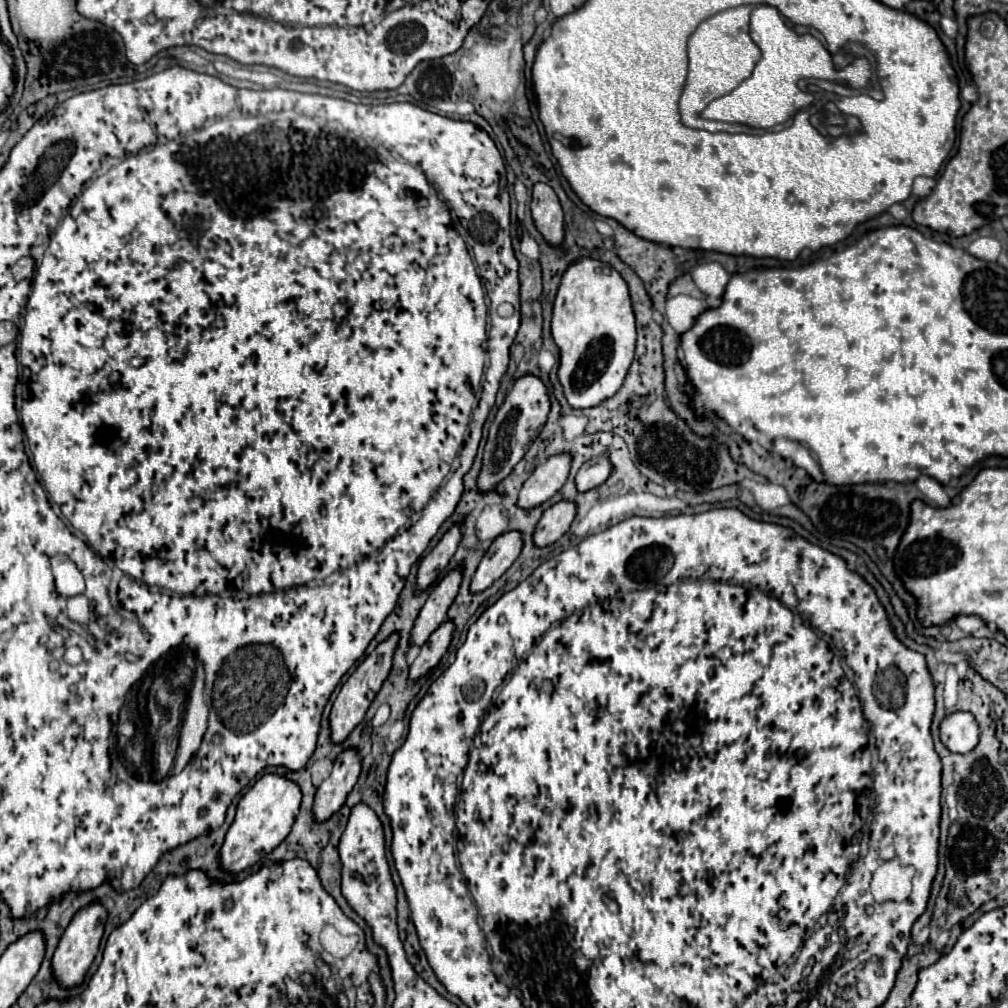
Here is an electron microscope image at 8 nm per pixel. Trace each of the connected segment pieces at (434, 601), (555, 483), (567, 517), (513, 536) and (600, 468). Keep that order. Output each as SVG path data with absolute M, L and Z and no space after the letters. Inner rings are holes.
M450 570L430 592L424 608L420 610L416 624L412 628L410 642L416 646L422 646L428 636L446 620L446 612L452 604L452 600L458 594L458 586L462 584L462 570Z
M554 454L524 482L518 498L520 508L534 508L552 498L566 482L570 472L570 454Z
M558 502L554 506L550 506L534 532L534 544L536 546L548 546L552 542L556 542L564 532L568 532L570 524L576 518L576 508L574 502Z
M510 530L506 534L500 534L494 540L494 544L490 546L490 550L484 554L476 574L472 576L470 590L472 592L482 592L494 580L498 580L512 566L512 562L518 558L518 554L522 550L522 544L524 544L522 534L518 534L518 530Z
M600 454L598 458L592 458L582 464L582 468L576 474L576 488L580 492L596 488L602 482L606 482L610 478L610 474L612 474L610 460L606 458L606 454Z

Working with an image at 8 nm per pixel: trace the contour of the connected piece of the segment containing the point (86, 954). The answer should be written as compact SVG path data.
M92 902L90 906L86 906L86 910L78 910L78 914L74 914L74 922L70 922L70 926L66 928L66 934L62 934L60 944L52 958L52 968L54 968L56 980L60 982L60 986L68 988L84 980L84 974L88 972L94 956L98 954L106 918L108 918L108 910L100 902Z

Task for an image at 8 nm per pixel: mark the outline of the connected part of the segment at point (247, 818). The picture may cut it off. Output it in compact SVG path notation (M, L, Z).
M264 774L238 802L236 818L220 850L224 868L230 872L240 872L258 862L270 850L274 850L274 846L278 846L278 842L282 842L282 838L290 834L294 818L298 816L300 810L300 802L302 790L296 782L290 782L280 774Z

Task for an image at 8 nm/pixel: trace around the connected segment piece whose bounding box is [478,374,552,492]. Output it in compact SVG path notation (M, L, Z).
M526 374L514 382L504 404L498 408L496 420L490 426L488 442L484 448L484 464L478 476L478 486L482 492L494 490L496 484L502 482L512 472L512 468L522 460L522 456L530 448L530 442L534 442L534 438L540 434L542 426L546 424L550 406L552 406L552 400L548 396L548 388L538 376Z

